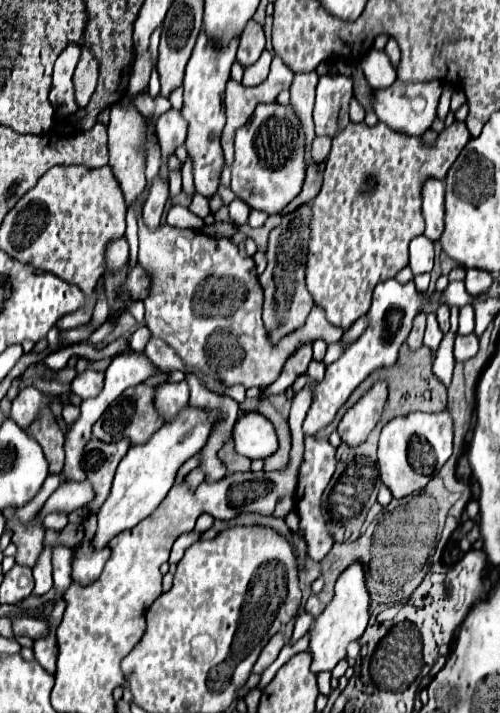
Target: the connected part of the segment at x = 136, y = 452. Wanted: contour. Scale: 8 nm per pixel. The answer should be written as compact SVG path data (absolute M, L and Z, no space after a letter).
M187 406L173 418L173 422L165 422L163 428L159 428L149 442L131 446L125 458L117 466L117 474L111 486L111 492L107 500L103 502L99 510L99 526L93 538L95 548L105 548L111 538L115 538L119 532L131 530L137 526L143 518L147 518L169 494L169 490L175 484L177 470L183 466L185 460L201 452L201 448L207 444L213 428L225 418L223 412L219 410L205 410L205 408L195 408Z

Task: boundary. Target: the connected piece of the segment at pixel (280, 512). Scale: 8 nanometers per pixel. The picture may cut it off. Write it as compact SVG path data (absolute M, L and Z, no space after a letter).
M283 497L279 500L272 515L278 518L285 518L287 514L294 508L294 506L295 501L292 497Z

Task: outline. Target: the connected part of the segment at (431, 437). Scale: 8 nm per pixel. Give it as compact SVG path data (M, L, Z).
M446 408L437 414L413 412L397 416L387 422L379 436L379 476L381 482L391 490L393 498L405 498L413 492L423 490L429 480L441 470L451 456L453 448L453 418Z

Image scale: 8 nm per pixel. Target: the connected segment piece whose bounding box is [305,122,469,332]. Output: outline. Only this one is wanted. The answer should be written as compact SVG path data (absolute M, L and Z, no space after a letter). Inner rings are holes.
M365 122L347 124L333 138L333 148L323 172L323 186L311 206L311 236L305 268L307 290L313 296L315 306L325 310L329 324L347 332L355 320L369 312L373 288L383 280L395 278L395 274L409 264L407 246L425 230L421 214L423 184L429 178L445 178L447 170L467 142L469 132L465 130L463 122L453 122L437 136L433 144L423 144L419 138L401 136L381 122L373 128L369 128Z

